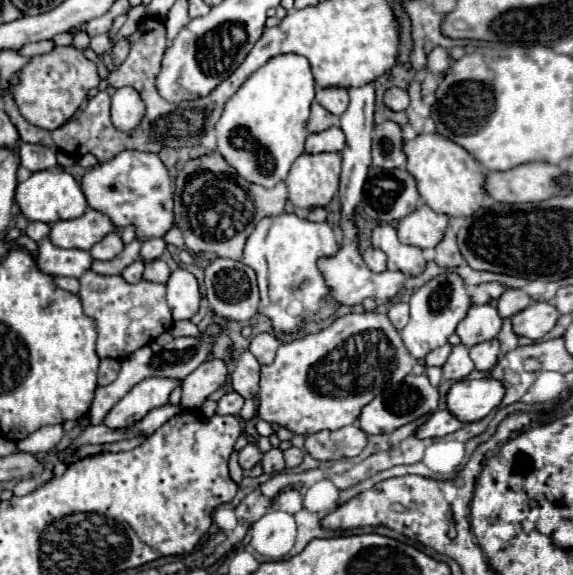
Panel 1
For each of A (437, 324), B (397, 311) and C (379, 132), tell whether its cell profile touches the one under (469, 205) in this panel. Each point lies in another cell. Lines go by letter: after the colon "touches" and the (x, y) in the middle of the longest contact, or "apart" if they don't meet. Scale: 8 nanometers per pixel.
A: apart
B: apart
C: touches (405, 152)

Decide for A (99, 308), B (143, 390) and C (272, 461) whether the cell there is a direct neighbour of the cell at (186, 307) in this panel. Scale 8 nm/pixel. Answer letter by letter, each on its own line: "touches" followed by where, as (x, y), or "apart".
A: touches (167, 304)
B: apart
C: apart

